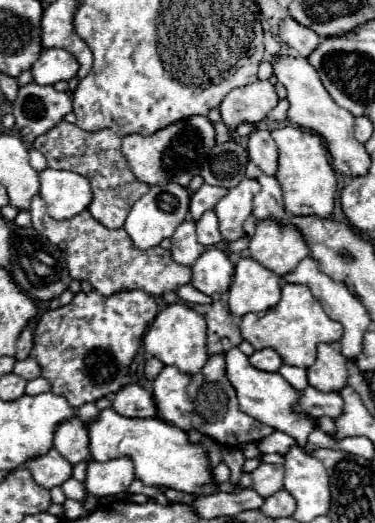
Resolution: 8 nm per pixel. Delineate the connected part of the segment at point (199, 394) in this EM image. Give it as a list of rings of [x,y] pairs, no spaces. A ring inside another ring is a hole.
[[[222,355],[210,357],[208,363],[202,367],[202,371],[196,375],[186,375],[176,367],[164,367],[152,385],[158,417],[180,427],[186,433],[198,431],[226,447],[238,447],[240,443],[252,443],[252,441],[258,443],[260,439],[268,437],[274,431],[272,427],[258,423],[256,419],[238,409],[236,391],[226,379]]]

